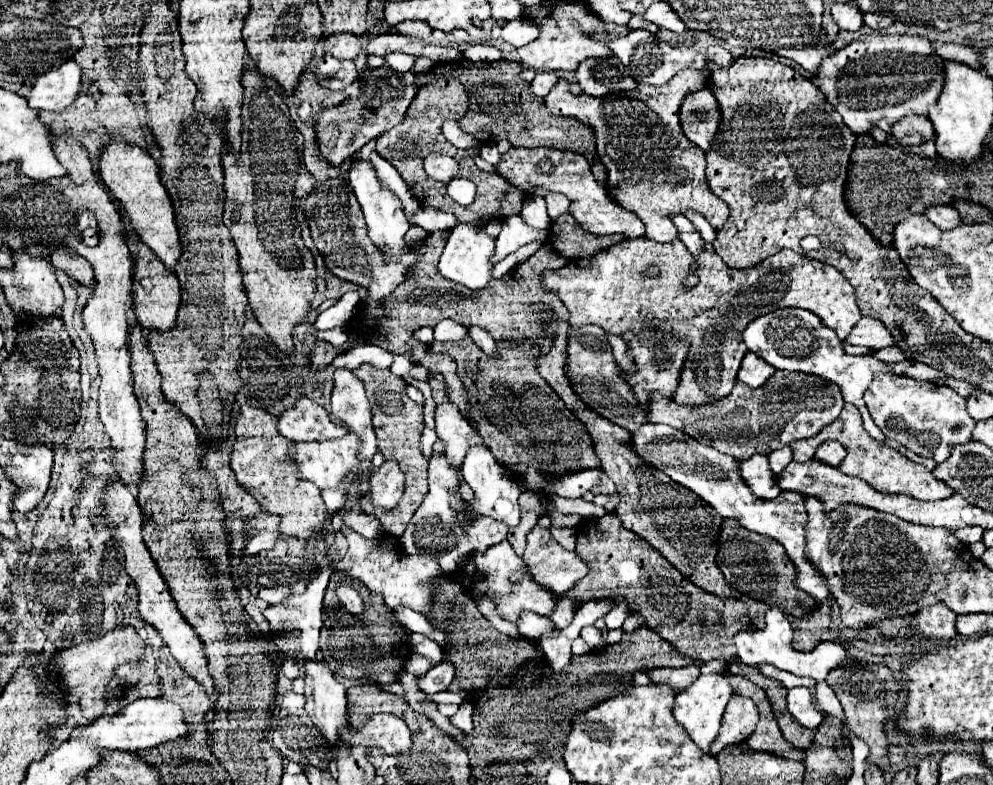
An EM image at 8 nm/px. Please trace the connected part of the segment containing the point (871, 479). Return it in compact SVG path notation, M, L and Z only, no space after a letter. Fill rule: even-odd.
M849 403L843 405L843 411L837 417L837 421L829 423L817 435L813 435L811 439L793 441L793 445L791 445L793 459L795 461L809 461L813 457L813 453L817 451L817 447L827 439L839 441L847 451L847 457L845 457L845 461L841 461L839 471L845 473L845 475L863 479L875 491L881 491L881 493L907 493L915 499L923 499L923 501L937 501L937 499L945 499L945 497L953 495L953 489L949 489L949 485L945 485L943 481L937 481L929 469L905 459L899 451L895 451L895 449L887 447L885 443L879 443L873 437L869 437L869 433L865 431L865 427L861 423L859 411Z

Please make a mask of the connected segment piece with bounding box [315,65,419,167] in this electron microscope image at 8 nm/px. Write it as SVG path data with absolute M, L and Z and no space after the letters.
M387 65L373 69L371 77L365 85L365 95L361 99L349 97L343 105L323 109L317 115L315 133L319 139L319 147L321 147L321 157L325 157L335 167L341 165L349 155L357 153L367 141L371 141L373 137L379 137L385 131L389 131L391 127L399 125L403 121L405 111L409 109L411 101L415 99L417 91L419 91L419 85L417 85L417 75L413 71L399 73Z

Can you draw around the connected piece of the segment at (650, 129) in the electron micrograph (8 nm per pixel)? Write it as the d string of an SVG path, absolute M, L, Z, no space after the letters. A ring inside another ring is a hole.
M685 69L661 87L641 83L633 91L609 93L605 97L589 97L585 93L573 95L569 85L571 83L563 77L553 85L545 97L547 109L553 115L577 117L585 125L591 121L597 139L597 155L607 167L607 193L621 203L621 207L627 207L643 219L647 227L645 237L659 243L677 239L679 233L669 215L679 215L683 211L701 213L715 231L725 225L729 207L705 181L705 151L697 149L697 145L681 133L679 123L681 101L705 85L705 79L697 69Z

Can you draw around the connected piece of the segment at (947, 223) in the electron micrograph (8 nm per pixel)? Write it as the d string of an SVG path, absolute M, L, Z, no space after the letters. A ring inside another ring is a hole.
M935 205L925 211L925 215L939 227L939 229L955 229L957 225L963 225L961 215L951 205Z

